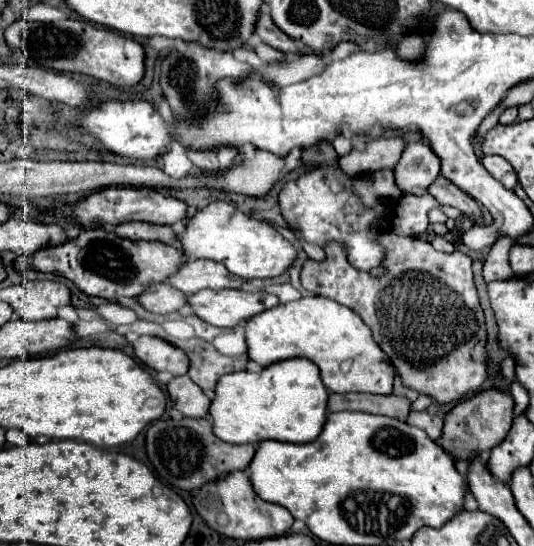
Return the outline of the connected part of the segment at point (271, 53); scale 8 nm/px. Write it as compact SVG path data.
M259 44L259 46L255 46L255 52L257 52L257 56L265 62L265 64L269 64L269 62L277 62L277 60L285 60L285 54L281 54L279 50L275 50L275 48L271 48L271 46L267 46L267 44Z

